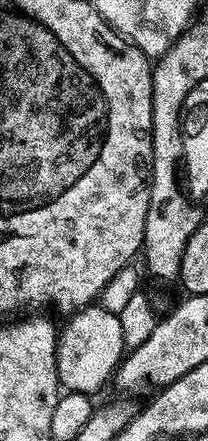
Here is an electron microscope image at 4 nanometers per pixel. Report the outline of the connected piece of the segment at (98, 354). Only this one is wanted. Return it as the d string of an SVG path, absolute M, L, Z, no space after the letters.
M99 306L81 308L67 317L68 325L61 327L56 341L56 365L61 385L69 392L86 392L96 394L104 383L113 379L116 369L126 354L122 325L117 313Z

